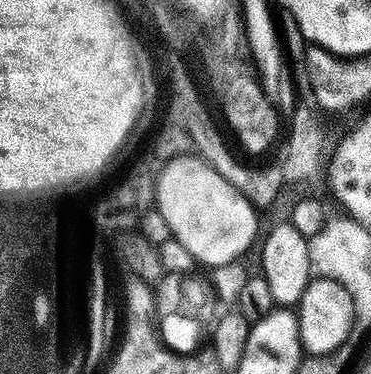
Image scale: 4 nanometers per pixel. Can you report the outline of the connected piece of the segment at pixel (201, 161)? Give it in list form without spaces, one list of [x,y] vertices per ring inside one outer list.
[[[185,154],[166,163],[155,179],[155,207],[170,226],[172,238],[181,242],[198,264],[206,263],[210,269],[236,264],[257,235],[258,212],[253,204],[204,158]]]

